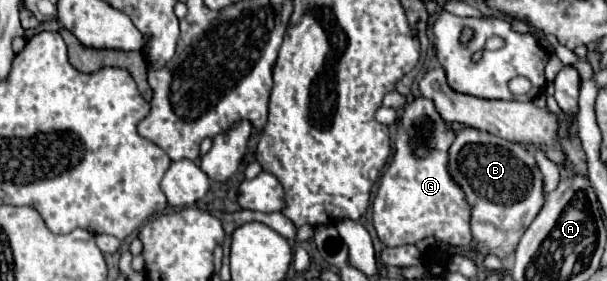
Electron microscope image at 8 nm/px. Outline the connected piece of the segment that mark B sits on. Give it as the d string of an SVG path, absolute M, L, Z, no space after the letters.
M462 129L450 147L450 173L472 205L474 249L480 255L494 253L508 259L544 205L542 173L534 155L518 143L498 139L486 131Z

